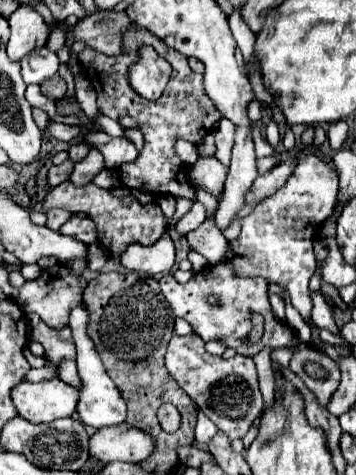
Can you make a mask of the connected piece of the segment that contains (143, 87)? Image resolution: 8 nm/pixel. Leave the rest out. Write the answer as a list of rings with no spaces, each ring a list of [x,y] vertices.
[[[143,46],[139,50],[139,56],[141,60],[129,70],[129,82],[139,96],[157,100],[169,82],[171,66],[151,46]]]

